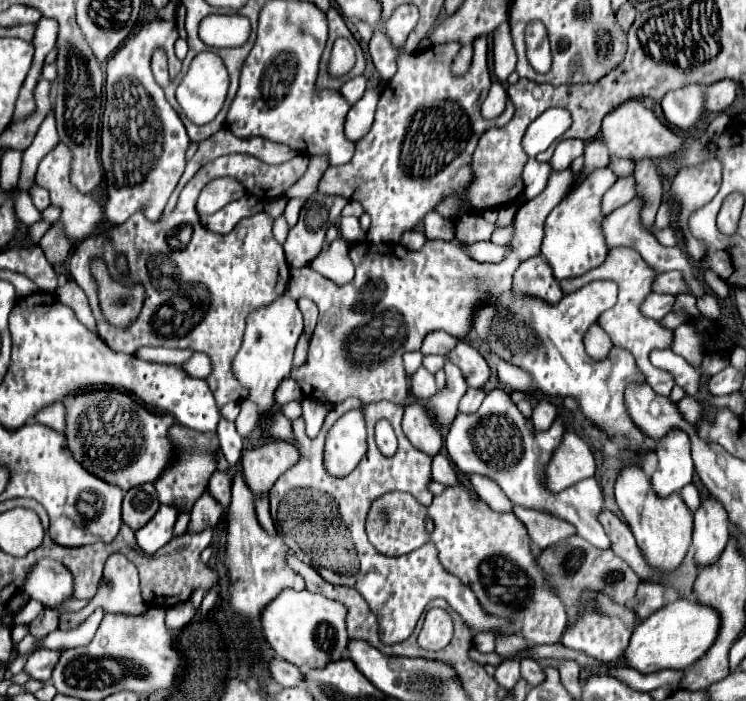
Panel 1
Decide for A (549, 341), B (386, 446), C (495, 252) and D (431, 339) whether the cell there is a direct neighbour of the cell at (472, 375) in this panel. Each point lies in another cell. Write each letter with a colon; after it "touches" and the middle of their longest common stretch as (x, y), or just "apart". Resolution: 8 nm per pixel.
A: touches (478, 347)
B: apart
C: apart
D: touches (452, 348)

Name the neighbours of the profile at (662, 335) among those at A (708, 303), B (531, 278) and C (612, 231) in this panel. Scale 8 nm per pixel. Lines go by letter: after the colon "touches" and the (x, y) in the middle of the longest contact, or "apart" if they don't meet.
A: apart
B: touches (560, 288)
C: touches (639, 254)

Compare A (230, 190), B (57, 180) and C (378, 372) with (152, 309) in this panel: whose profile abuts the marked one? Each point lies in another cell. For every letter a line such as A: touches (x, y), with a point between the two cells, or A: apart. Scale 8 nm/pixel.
A: touches (212, 180)
B: touches (92, 234)
C: touches (288, 281)

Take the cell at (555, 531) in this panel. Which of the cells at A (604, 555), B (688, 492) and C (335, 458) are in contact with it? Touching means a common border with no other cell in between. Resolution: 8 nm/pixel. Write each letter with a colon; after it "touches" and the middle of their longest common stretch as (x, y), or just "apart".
A: touches (555, 543)
B: apart
C: apart

